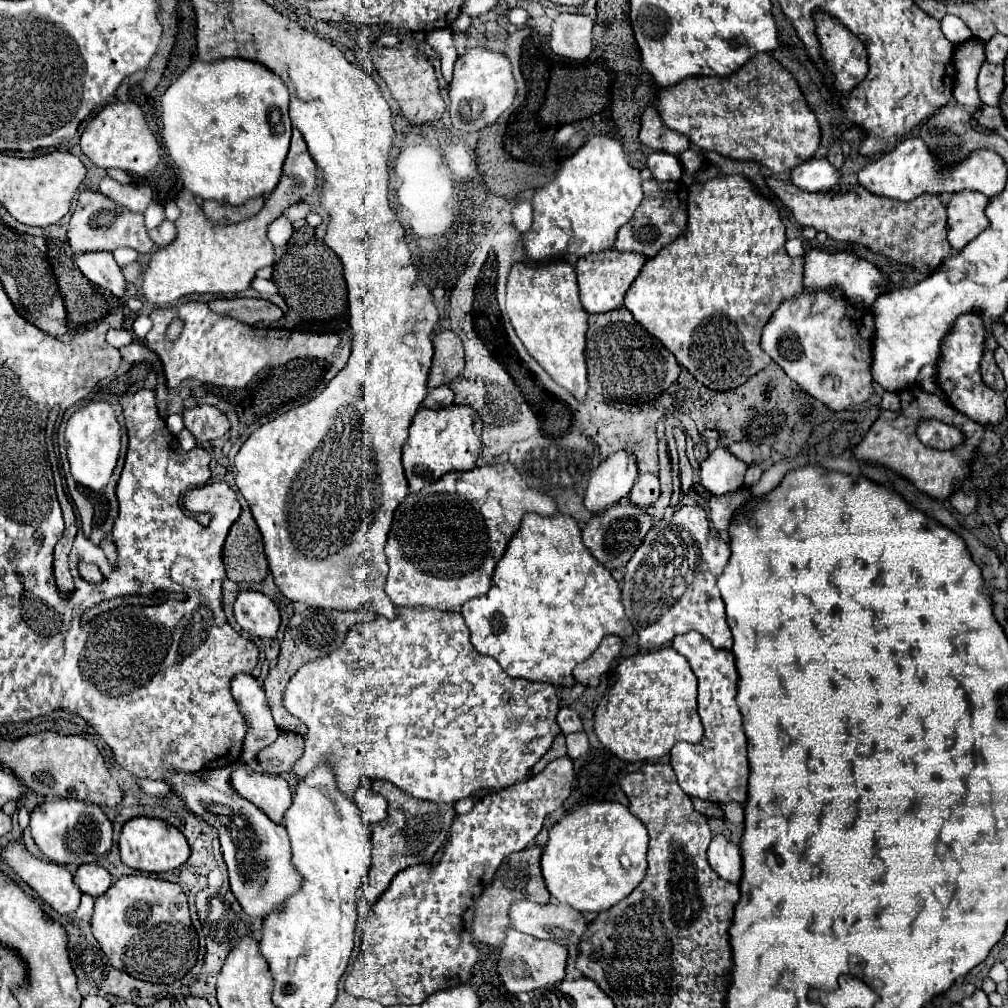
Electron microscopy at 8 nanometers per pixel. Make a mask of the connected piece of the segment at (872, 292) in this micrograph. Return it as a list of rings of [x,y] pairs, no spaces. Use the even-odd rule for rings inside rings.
[[[810,250],[806,254],[806,266],[804,266],[804,288],[814,290],[812,286],[820,286],[820,288],[828,288],[828,286],[838,286],[846,298],[850,298],[850,302],[856,302],[858,306],[872,306],[872,302],[888,292],[890,288],[884,282],[882,272],[872,266],[870,262],[850,256],[846,252],[842,254],[828,254],[822,250]]]

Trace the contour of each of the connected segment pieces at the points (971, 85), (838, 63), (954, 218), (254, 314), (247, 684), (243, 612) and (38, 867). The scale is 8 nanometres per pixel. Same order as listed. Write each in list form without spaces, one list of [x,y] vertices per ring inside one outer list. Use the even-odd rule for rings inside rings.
[[[972,40],[968,42],[968,46],[956,48],[954,62],[956,62],[956,86],[954,86],[956,102],[968,108],[982,108],[984,104],[978,98],[976,76],[984,62],[984,44],[980,40]]]
[[[816,14],[816,32],[824,60],[836,76],[834,88],[840,94],[846,94],[846,90],[858,84],[868,70],[868,54],[864,44],[828,14]]]
[[[962,190],[962,192],[952,194],[950,202],[946,204],[946,210],[948,210],[948,242],[954,250],[962,250],[968,244],[968,240],[976,238],[980,232],[986,230],[988,218],[984,214],[984,206],[988,206],[988,196],[980,192]]]
[[[218,298],[208,302],[208,306],[220,316],[230,316],[244,324],[274,322],[282,318],[282,310],[276,304],[260,298]]]
[[[250,674],[236,676],[232,680],[232,694],[248,724],[248,734],[242,746],[240,760],[246,764],[252,764],[256,762],[258,752],[270,746],[278,738],[280,730],[270,714],[270,706],[264,696],[264,690],[258,686],[254,676]]]
[[[242,590],[234,602],[234,616],[242,630],[250,636],[272,638],[280,626],[280,612],[276,604],[262,592]]]
[[[14,840],[4,848],[2,856],[4,856],[6,864],[12,866],[12,868],[16,870],[16,874],[18,874],[26,884],[30,884],[30,886],[38,892],[38,896],[40,896],[44,902],[48,902],[54,910],[58,910],[60,914],[72,914],[72,912],[76,912],[76,908],[78,908],[78,904],[80,904],[82,892],[76,888],[76,884],[74,884],[74,880],[72,880],[72,874],[70,874],[64,866],[54,864],[54,862],[50,862],[50,860],[34,858],[22,844],[18,844],[18,842],[14,842]]]

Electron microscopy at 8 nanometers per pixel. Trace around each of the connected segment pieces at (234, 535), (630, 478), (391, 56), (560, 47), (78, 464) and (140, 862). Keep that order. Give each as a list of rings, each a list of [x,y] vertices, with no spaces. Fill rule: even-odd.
[[[242,512],[224,544],[226,576],[234,582],[260,582],[268,574],[262,534],[250,512]]]
[[[628,450],[614,452],[608,460],[604,460],[590,476],[586,494],[584,494],[584,508],[600,516],[622,498],[628,496],[634,482],[638,478],[636,458]]]
[[[400,44],[396,48],[372,48],[370,52],[376,70],[380,72],[380,76],[384,78],[384,82],[388,84],[394,100],[400,104],[402,114],[406,116],[406,120],[410,120],[412,124],[424,124],[424,122],[432,122],[432,120],[440,120],[446,104],[440,96],[440,88],[438,88],[438,80],[436,80],[436,72],[432,68],[432,64],[428,62],[426,54],[416,48],[416,46],[408,46],[408,44]]]
[[[560,14],[552,24],[550,46],[558,56],[586,60],[592,52],[592,20],[582,14]]]
[[[88,402],[84,408],[74,412],[66,426],[68,460],[74,480],[92,490],[100,490],[108,484],[120,454],[120,424],[114,408],[108,402]]]
[[[146,816],[132,818],[122,826],[118,848],[120,848],[120,858],[126,866],[142,872],[152,872],[152,874],[174,870],[182,866],[190,856],[190,846],[178,828],[158,818],[146,818]]]

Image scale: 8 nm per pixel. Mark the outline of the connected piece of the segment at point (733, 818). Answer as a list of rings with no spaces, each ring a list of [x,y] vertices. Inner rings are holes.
[[[730,802],[722,807],[724,814],[728,817],[728,820],[733,824],[743,824],[744,822],[744,810],[742,806],[736,802]]]

